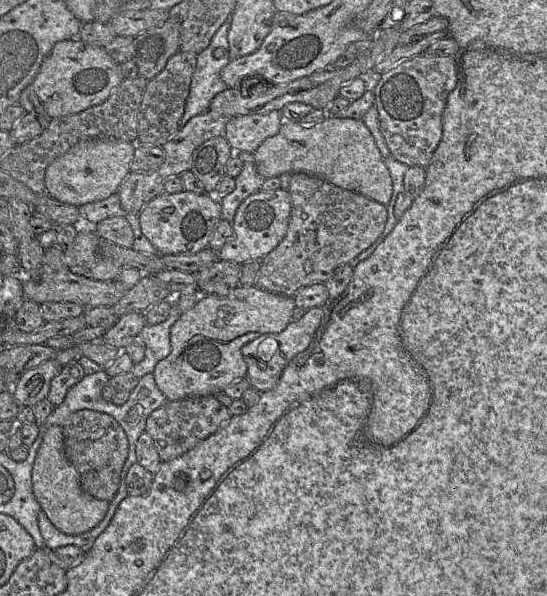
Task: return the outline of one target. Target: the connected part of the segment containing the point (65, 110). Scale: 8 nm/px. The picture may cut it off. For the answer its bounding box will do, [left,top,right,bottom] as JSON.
[18,39,123,119]

